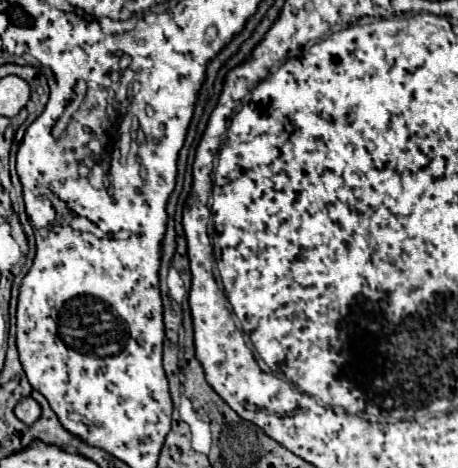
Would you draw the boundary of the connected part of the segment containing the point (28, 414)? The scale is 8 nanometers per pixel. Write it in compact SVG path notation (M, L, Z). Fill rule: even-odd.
M26 397L26 399L18 401L14 413L16 413L16 417L18 417L24 425L32 425L32 423L36 423L36 421L40 419L42 407L38 405L38 401L36 401L34 397Z

